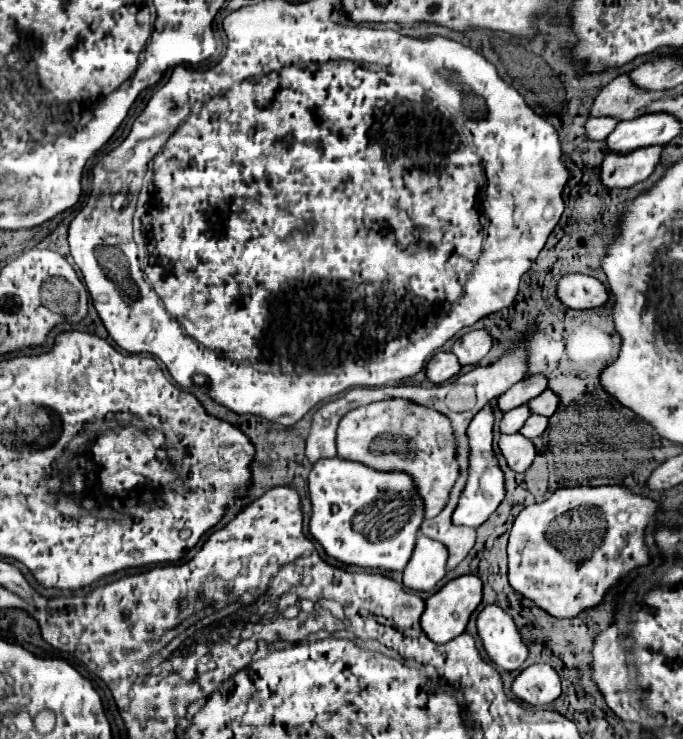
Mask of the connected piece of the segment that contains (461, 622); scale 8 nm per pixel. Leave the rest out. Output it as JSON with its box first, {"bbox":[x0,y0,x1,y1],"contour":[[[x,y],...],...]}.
{"bbox":[422,574,482,644],"contour":[[[466,574],[466,576],[454,578],[426,600],[426,610],[422,614],[422,630],[430,636],[432,642],[446,644],[466,630],[466,624],[480,602],[482,602],[482,580],[478,576]]]}

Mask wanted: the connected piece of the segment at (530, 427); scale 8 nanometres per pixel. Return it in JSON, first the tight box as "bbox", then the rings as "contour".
{"bbox":[520,414,548,438],"contour":[[[532,414],[532,416],[526,420],[526,424],[524,424],[524,428],[520,430],[520,434],[528,436],[528,438],[536,438],[536,436],[540,436],[546,428],[548,428],[548,418],[546,418],[546,416],[540,416],[540,414]]]}

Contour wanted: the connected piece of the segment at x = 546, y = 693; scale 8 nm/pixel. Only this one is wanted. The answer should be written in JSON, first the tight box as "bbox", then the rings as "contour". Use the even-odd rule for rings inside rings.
{"bbox":[512,664,562,706],"contour":[[[534,664],[516,676],[512,692],[530,706],[548,706],[562,694],[560,676],[548,664]]]}

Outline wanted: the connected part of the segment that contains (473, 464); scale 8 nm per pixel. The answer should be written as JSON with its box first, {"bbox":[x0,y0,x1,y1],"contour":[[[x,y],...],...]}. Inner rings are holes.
{"bbox":[452,404,506,528],"contour":[[[486,404],[476,418],[470,422],[468,426],[468,436],[470,436],[470,474],[468,474],[468,484],[460,496],[460,502],[452,514],[452,522],[460,524],[460,526],[470,526],[470,528],[478,528],[480,524],[484,524],[500,506],[500,502],[506,496],[506,488],[504,488],[504,474],[498,466],[498,458],[494,454],[492,448],[492,434],[494,430],[494,408],[492,404]]]}

